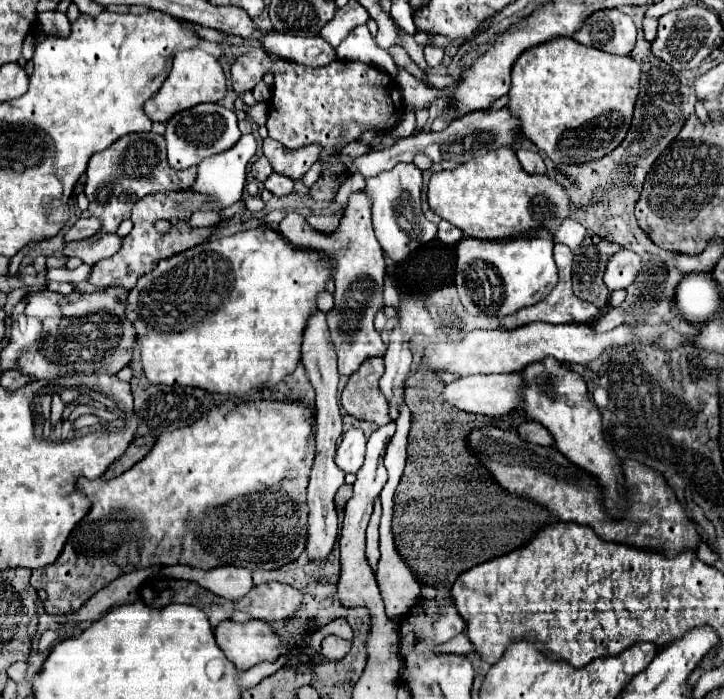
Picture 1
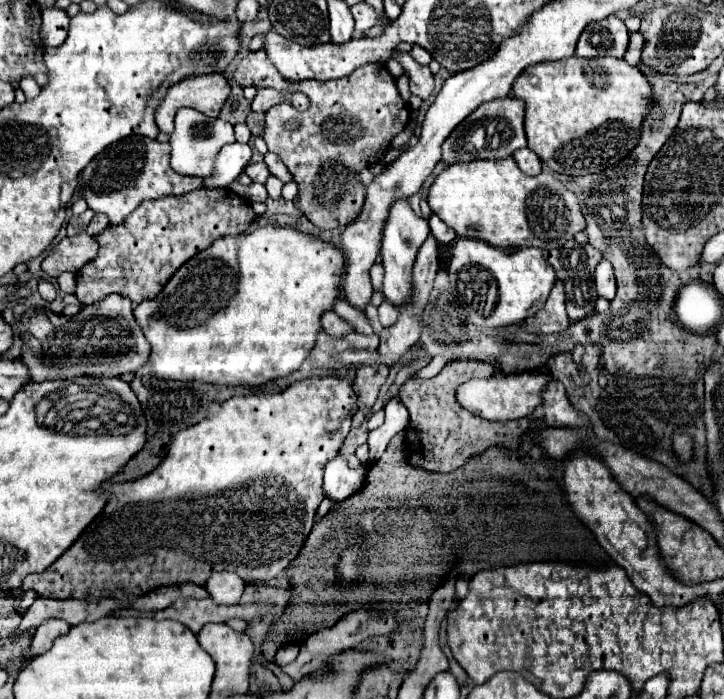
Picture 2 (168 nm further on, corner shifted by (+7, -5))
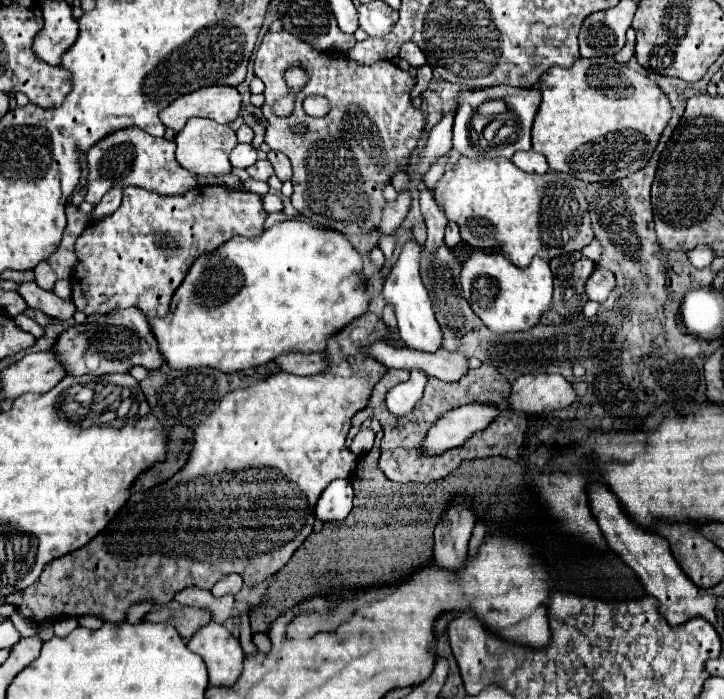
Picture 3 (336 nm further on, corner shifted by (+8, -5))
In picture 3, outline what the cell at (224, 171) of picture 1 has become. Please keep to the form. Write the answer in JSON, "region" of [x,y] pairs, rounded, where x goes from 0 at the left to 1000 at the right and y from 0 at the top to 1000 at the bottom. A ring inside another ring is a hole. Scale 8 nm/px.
{"region":[[[327,206],[316,223],[322,240],[344,240],[355,232],[355,215],[347,206]]]}

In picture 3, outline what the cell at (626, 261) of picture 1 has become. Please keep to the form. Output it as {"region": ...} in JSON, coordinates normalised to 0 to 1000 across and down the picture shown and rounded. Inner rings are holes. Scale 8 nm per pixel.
{"region":[[[822,383],[808,406],[811,426],[822,432],[836,432],[847,412],[849,412],[849,395],[844,395],[844,389],[836,383]]]}

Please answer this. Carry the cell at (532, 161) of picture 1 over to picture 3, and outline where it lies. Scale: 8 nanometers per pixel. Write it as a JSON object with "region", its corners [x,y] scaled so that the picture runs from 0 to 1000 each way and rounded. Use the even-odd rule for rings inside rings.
{"region":[[[728,215],[728,217],[711,217],[711,223],[706,226],[706,232],[720,240],[722,246],[731,249],[753,249],[758,243],[758,235],[753,229],[750,220],[739,217],[739,215]]]}

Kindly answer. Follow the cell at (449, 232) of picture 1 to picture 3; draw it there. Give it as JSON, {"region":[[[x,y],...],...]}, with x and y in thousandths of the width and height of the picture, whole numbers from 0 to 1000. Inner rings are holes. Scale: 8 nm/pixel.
{"region":[[[620,318],[620,320],[617,320],[617,332],[615,332],[615,349],[617,349],[620,355],[626,355],[626,352],[631,352],[634,346],[637,346],[634,326],[631,326],[628,318]]]}

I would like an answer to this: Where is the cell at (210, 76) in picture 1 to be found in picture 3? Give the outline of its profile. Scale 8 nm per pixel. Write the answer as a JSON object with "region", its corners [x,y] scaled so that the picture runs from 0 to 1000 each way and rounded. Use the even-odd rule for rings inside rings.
{"region":[[[286,123],[236,146],[220,160],[222,175],[250,189],[261,169],[291,169],[302,177],[322,175],[333,160],[333,134],[322,123]]]}

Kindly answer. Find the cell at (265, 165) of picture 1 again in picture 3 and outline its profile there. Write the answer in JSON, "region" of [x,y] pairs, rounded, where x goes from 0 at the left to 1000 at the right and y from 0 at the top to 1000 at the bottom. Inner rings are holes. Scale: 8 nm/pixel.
{"region":[[[355,229],[349,237],[341,240],[344,252],[352,258],[372,258],[372,252],[377,252],[377,237],[372,229]]]}

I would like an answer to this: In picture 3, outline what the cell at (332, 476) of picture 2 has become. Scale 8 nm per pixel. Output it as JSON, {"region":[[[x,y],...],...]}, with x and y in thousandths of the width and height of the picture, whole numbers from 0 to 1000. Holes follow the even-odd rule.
{"region":[[[463,687],[446,701],[435,724],[435,738],[443,747],[471,747],[482,738],[488,727],[485,718],[488,718],[488,698],[482,687]]]}

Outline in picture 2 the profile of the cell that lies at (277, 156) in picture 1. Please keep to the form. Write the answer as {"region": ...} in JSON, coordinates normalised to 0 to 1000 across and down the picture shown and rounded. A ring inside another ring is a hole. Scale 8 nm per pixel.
{"region":[[[376,217],[365,220],[365,232],[367,232],[367,237],[370,237],[370,243],[373,243],[376,252],[387,255],[390,260],[401,260],[401,258],[403,258],[401,243],[395,240],[395,235],[392,235],[381,220],[376,220]]]}

